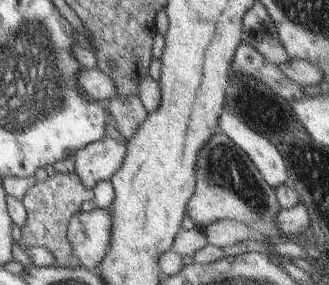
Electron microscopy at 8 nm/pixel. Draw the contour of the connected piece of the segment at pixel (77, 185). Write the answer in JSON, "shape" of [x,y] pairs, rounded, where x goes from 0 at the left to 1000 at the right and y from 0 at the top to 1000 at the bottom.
{"shape":[[[164,607],[155,621],[109,635],[97,656],[76,670],[67,695],[67,719],[79,744],[79,775],[64,804],[64,835],[82,863],[128,863],[167,895],[161,933],[222,940],[243,937],[234,909],[216,902],[219,867],[207,849],[207,779],[225,751],[240,740],[246,705],[240,691],[277,691],[277,667],[246,649],[240,621],[222,607]]]}

